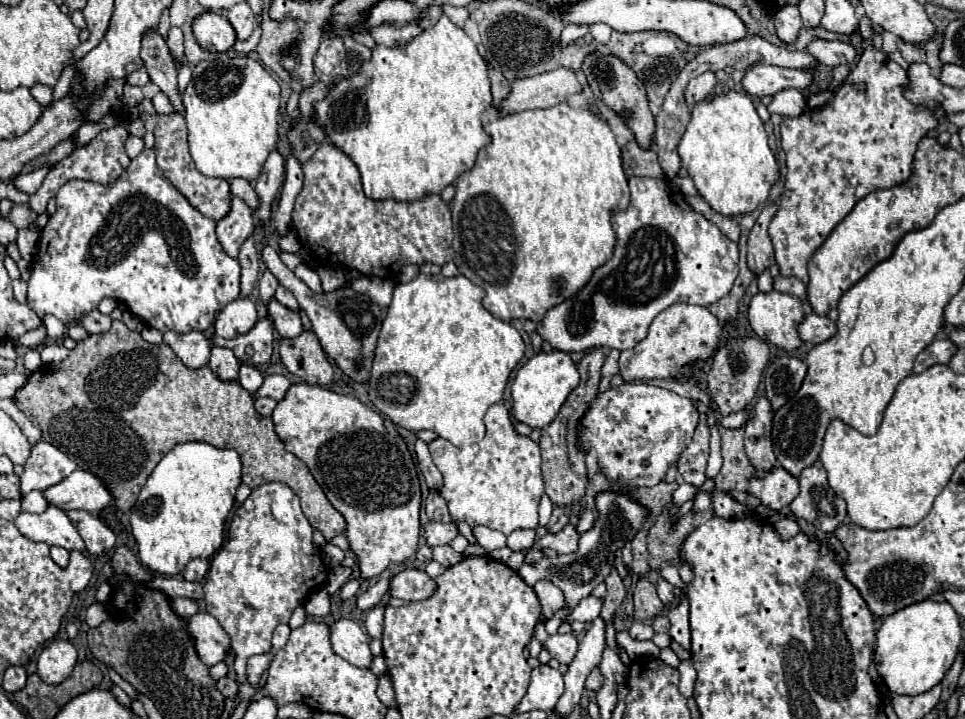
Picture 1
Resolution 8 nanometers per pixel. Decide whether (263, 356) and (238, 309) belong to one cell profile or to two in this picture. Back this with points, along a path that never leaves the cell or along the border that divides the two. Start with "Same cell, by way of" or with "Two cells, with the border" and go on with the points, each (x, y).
Two cells, with the border (212, 334), (230, 340), (247, 334), (260, 319)

